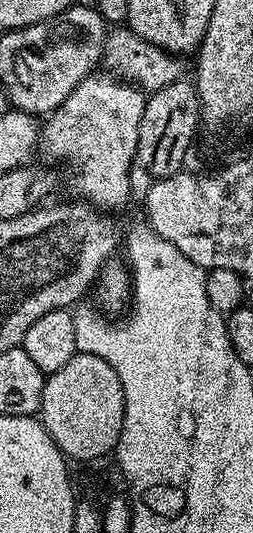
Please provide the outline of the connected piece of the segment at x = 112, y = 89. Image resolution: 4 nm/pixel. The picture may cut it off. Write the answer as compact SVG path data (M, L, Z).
M91 73L88 77L84 77L84 81L80 81L80 85L76 85L76 89L72 89L72 93L68 93L68 97L60 104L55 111L45 116L44 122L40 127L38 136L37 150L46 159L67 159L70 162L70 171L74 174L74 187L78 190L77 198L85 201L103 212L110 213L113 207L122 207L126 201L132 196L132 188L130 185L130 168L135 166L136 156L138 154L138 138L140 137L140 117L144 117L144 105L147 96L139 91L132 83L126 82L125 79L119 79L110 73Z

